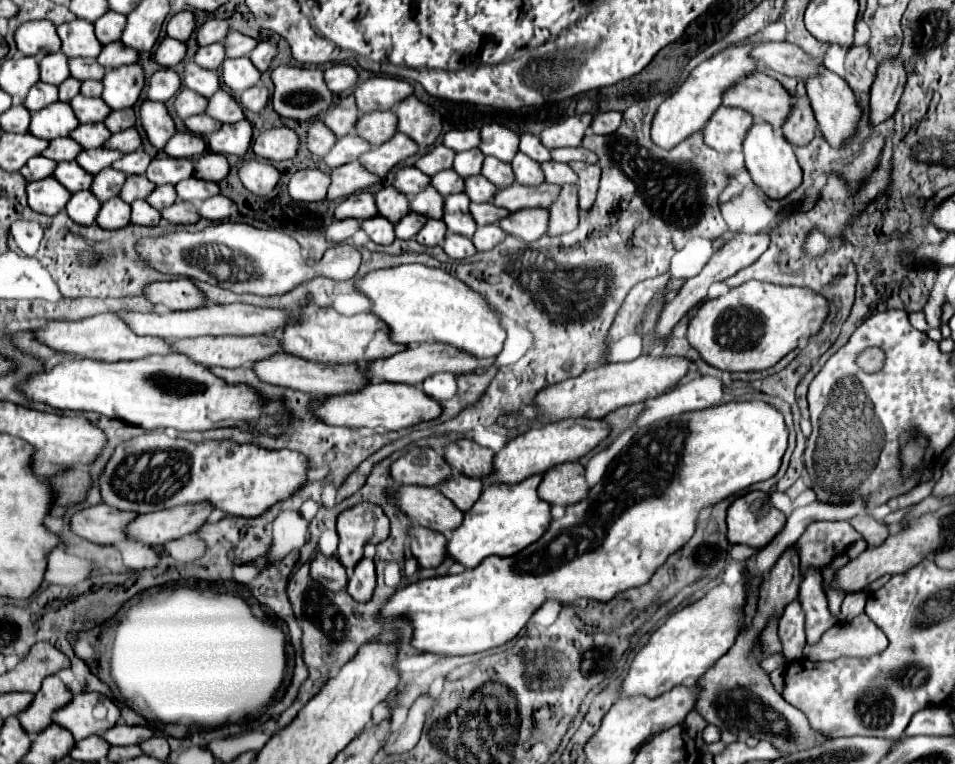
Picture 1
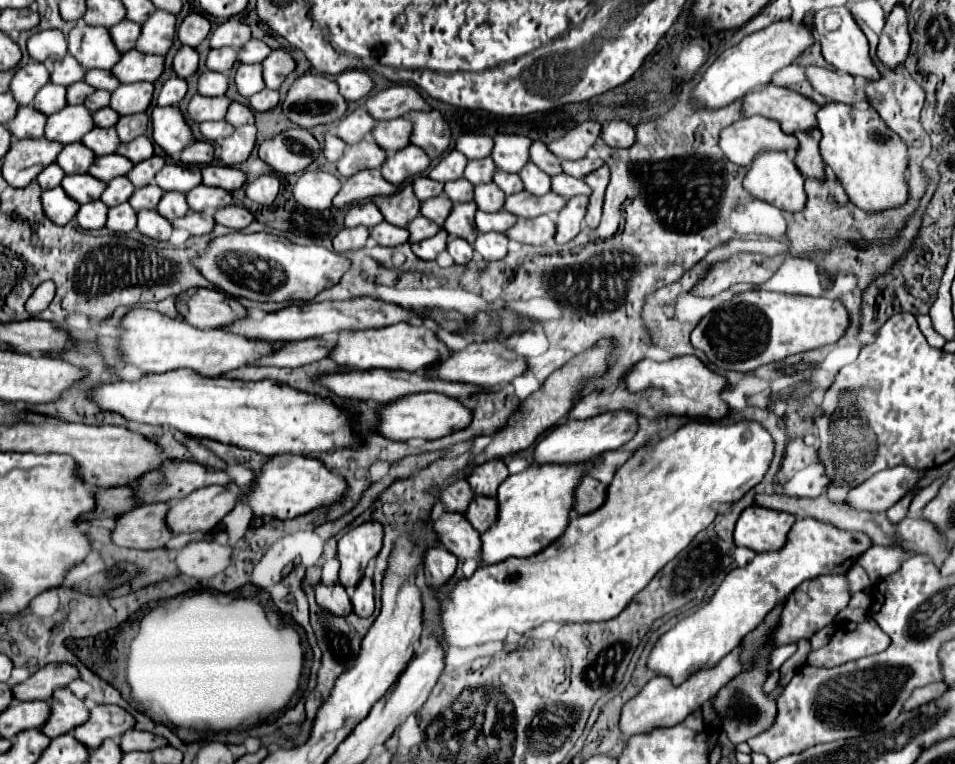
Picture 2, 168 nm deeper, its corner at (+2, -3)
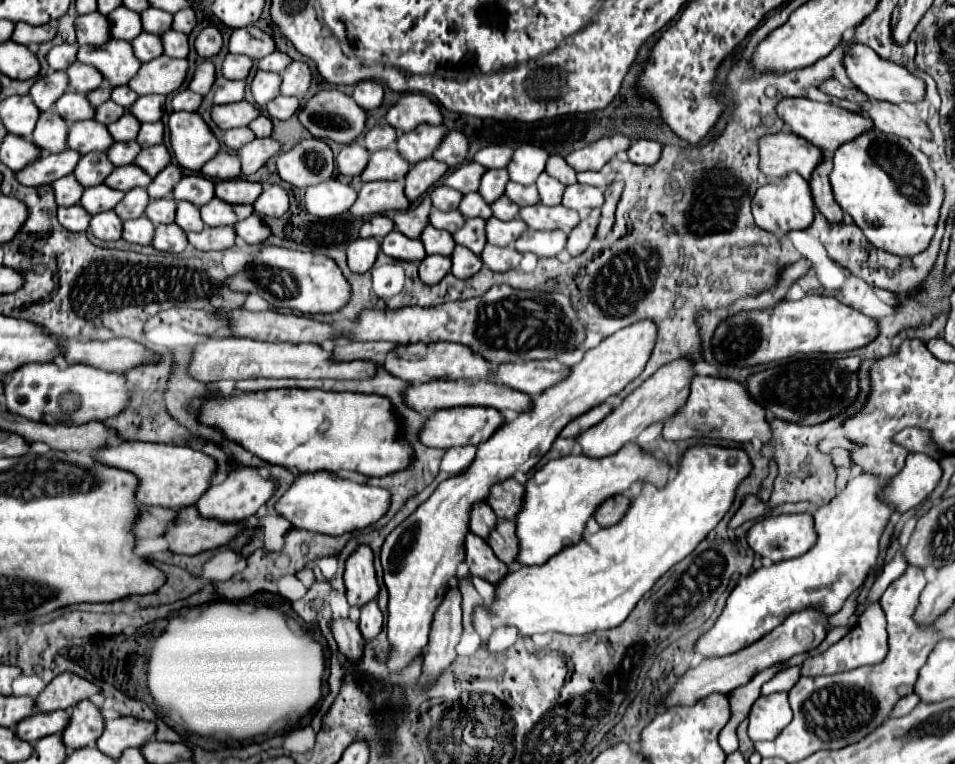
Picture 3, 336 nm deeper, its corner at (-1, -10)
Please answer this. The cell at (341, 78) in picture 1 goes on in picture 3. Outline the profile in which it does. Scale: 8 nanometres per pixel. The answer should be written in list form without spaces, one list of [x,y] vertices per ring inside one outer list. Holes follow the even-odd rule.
[[[363,80],[355,86],[353,90],[353,100],[365,108],[365,110],[373,110],[377,106],[381,106],[383,102],[383,86],[379,80]]]

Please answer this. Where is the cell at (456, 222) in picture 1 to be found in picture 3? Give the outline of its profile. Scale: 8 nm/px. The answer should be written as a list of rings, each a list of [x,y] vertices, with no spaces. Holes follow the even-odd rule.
[[[469,218],[465,220],[465,226],[461,230],[457,230],[453,234],[455,242],[459,246],[465,246],[469,248],[471,252],[475,252],[477,256],[483,252],[483,246],[485,246],[485,220],[483,218]]]

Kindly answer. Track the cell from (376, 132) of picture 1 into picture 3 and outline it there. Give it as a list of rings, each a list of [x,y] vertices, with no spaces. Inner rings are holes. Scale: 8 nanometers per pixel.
[[[421,124],[413,132],[401,134],[397,138],[397,150],[409,164],[417,164],[419,160],[429,158],[435,152],[439,140],[443,140],[443,132],[447,132],[445,126]]]

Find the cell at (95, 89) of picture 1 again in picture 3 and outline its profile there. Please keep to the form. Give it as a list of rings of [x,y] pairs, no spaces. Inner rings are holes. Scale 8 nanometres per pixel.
[[[107,100],[105,104],[101,104],[101,106],[97,108],[95,120],[101,122],[101,124],[111,124],[111,122],[119,120],[123,114],[125,114],[125,108],[121,108],[119,104],[115,104],[113,100]]]

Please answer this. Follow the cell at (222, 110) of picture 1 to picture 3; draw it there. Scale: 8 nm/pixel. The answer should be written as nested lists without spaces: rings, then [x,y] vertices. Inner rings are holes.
[[[259,116],[259,118],[255,118],[255,120],[249,124],[249,128],[255,132],[257,138],[265,138],[265,136],[271,136],[271,132],[273,132],[273,122],[271,122],[271,118],[267,118],[267,116]]]

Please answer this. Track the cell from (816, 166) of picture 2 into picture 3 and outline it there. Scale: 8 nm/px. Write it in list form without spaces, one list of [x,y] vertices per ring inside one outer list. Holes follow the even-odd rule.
[[[823,158],[823,162],[817,166],[817,170],[813,172],[813,178],[809,182],[811,190],[813,190],[813,200],[819,208],[819,212],[829,220],[829,222],[845,222],[845,214],[839,208],[839,204],[833,198],[831,192],[831,184],[829,184],[829,174],[831,174],[831,158]]]

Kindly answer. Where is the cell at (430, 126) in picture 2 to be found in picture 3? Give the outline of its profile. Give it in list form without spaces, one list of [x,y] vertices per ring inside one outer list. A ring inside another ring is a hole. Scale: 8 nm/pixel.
[[[451,130],[451,132],[443,138],[443,142],[439,144],[439,148],[435,150],[433,158],[445,162],[445,164],[451,166],[451,168],[455,168],[455,166],[459,166],[459,164],[465,162],[467,152],[469,152],[469,140],[467,140],[461,132]]]

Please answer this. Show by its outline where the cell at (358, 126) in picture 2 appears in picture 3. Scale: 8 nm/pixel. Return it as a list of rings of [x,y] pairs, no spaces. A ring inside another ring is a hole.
[[[377,124],[363,136],[363,146],[369,152],[377,152],[387,146],[393,146],[395,140],[397,140],[397,132],[395,128],[391,128],[391,124]]]

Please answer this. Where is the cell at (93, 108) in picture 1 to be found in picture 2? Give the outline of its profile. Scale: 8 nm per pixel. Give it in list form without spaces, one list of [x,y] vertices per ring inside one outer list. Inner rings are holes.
[[[104,107],[104,109],[98,109],[96,113],[92,113],[92,119],[94,119],[96,127],[114,127],[116,121],[120,119],[120,115],[114,109]]]

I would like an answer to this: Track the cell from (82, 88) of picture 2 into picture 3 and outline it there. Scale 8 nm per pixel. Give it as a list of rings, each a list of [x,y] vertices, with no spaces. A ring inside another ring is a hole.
[[[101,86],[101,88],[93,90],[87,98],[89,98],[89,102],[93,106],[99,106],[99,104],[103,104],[103,102],[107,102],[111,98],[111,86]]]

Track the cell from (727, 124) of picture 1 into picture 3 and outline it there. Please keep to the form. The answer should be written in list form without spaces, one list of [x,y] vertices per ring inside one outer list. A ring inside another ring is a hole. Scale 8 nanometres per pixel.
[[[777,132],[759,140],[759,168],[769,180],[781,180],[785,174],[797,172],[811,180],[815,164],[823,160],[823,150],[793,132]]]

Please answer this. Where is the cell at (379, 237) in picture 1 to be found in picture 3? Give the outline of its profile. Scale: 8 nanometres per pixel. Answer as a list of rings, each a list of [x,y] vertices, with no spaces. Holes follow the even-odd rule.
[[[395,230],[383,238],[381,248],[387,256],[391,256],[395,260],[405,260],[405,262],[407,260],[419,262],[419,260],[423,260],[423,256],[427,256],[421,240],[411,240]]]

